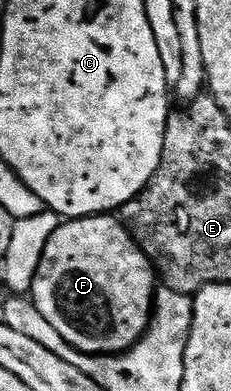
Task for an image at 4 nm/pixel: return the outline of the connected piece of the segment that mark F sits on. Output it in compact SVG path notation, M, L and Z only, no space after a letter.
M95 214L91 218L71 218L57 225L55 232L51 232L51 236L47 240L47 248L43 248L43 260L39 260L39 268L35 272L31 300L39 308L43 320L47 320L47 324L51 324L51 328L55 328L55 332L59 332L59 336L63 336L63 340L74 346L79 352L84 354L123 354L145 335L149 319L153 317L155 271L153 265L149 263L148 256L141 251L139 244L130 236L128 228L121 223L120 217Z

